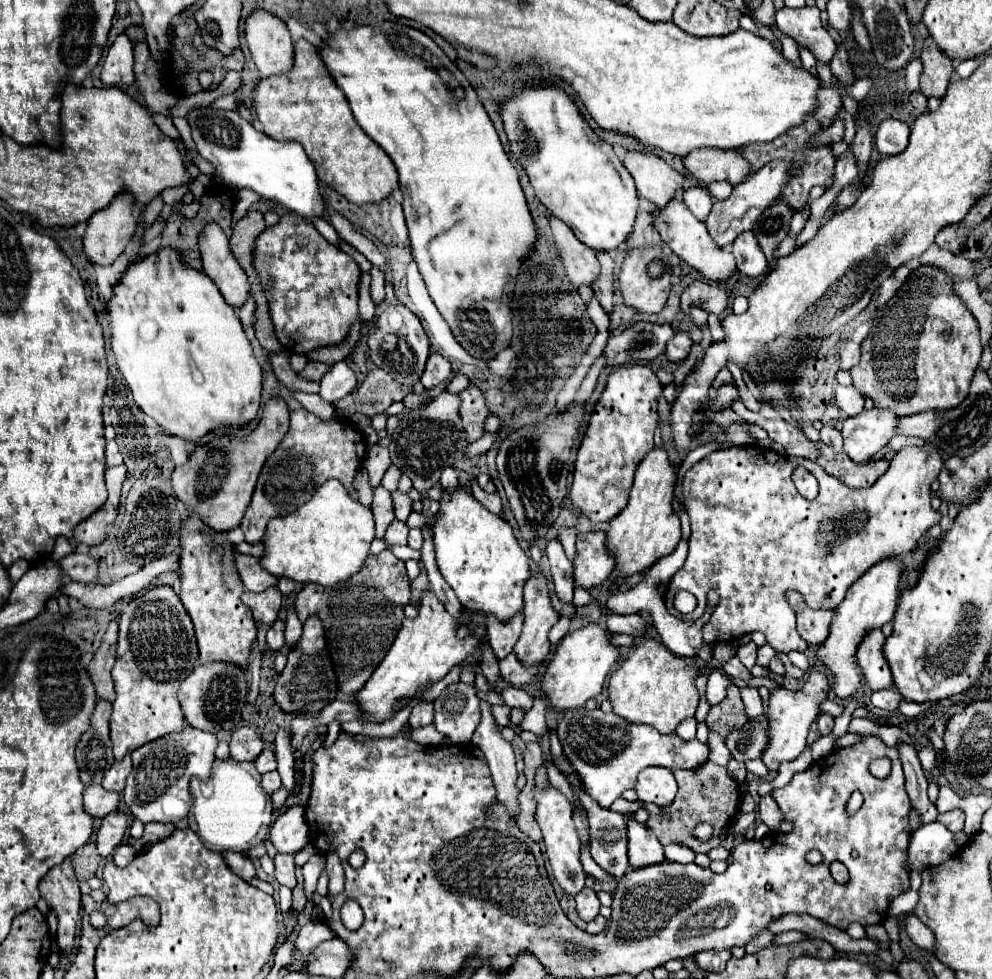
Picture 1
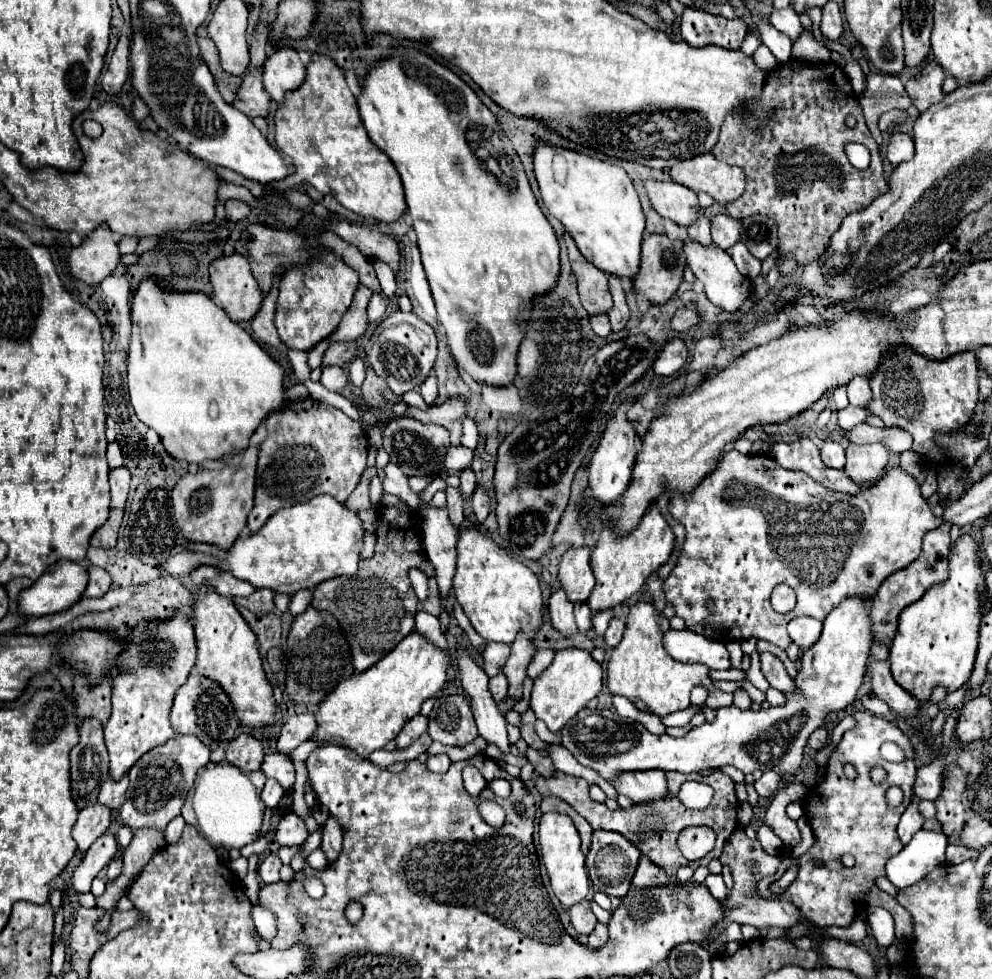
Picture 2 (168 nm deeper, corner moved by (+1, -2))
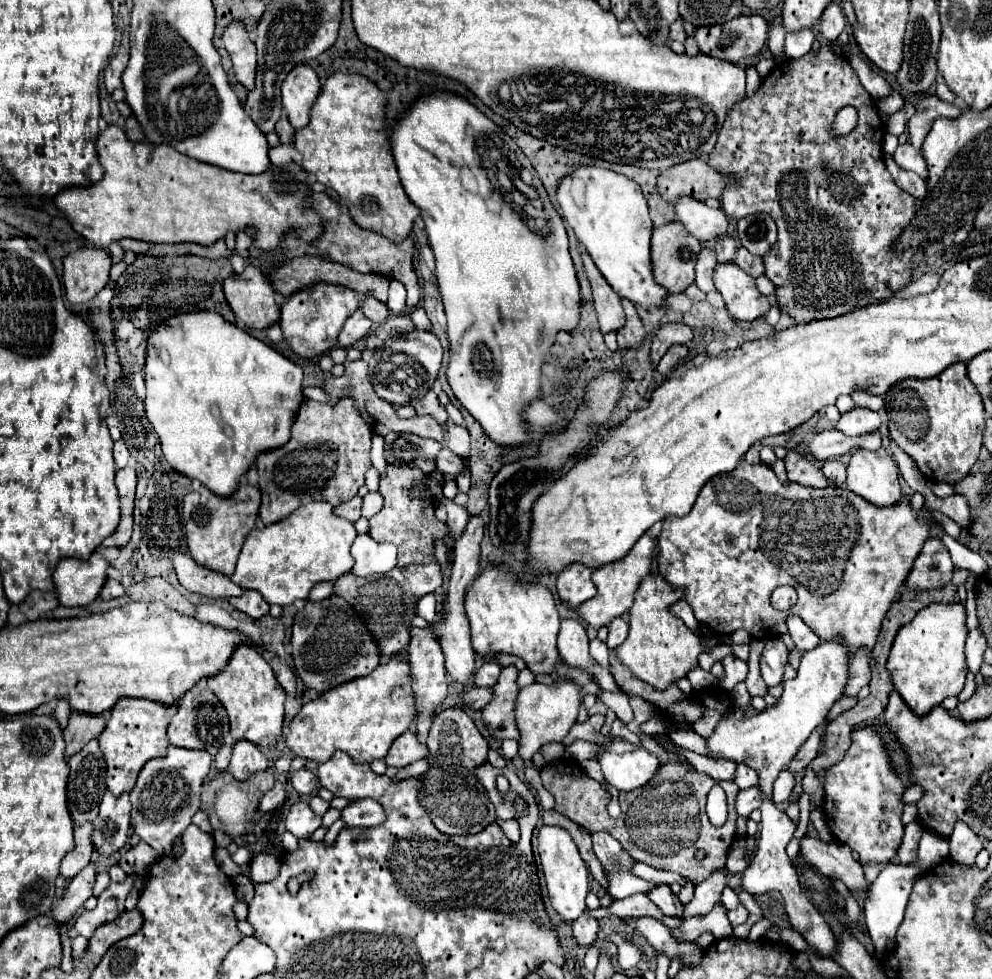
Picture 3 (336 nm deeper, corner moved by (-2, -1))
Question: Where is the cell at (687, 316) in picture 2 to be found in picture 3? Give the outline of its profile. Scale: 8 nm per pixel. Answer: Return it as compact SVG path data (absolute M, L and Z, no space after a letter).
M667 323L667 325L661 325L655 331L655 337L651 339L651 365L657 367L661 355L667 353L667 349L671 345L675 345L675 343L687 343L691 339L693 339L693 331L691 331L691 327L687 327L683 323Z

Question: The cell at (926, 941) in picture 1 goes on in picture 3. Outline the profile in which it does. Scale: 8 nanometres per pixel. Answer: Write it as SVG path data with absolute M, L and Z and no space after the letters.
M803 837L801 839L801 853L805 855L805 861L813 867L817 867L825 877L837 877L841 879L849 891L863 893L867 891L869 883L863 875L863 869L859 869L859 863L853 859L851 847L845 843L819 843L819 839Z

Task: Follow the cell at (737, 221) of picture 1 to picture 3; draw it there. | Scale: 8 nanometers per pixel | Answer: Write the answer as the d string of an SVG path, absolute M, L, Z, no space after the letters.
M723 235L723 239L717 239L715 255L717 255L719 263L731 263L735 259L735 251L737 251L737 245L735 245L733 237Z

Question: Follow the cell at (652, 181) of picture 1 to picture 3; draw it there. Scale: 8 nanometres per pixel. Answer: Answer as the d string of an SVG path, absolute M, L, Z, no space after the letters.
M691 197L679 199L675 203L675 213L677 213L677 219L687 227L687 231L695 235L701 243L719 239L721 235L727 233L727 227L729 227L729 221L723 209L711 209L705 203Z

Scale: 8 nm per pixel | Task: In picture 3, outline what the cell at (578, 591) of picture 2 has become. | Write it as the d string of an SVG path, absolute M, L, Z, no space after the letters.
M581 563L569 565L557 577L557 593L559 593L561 603L565 603L571 609L577 609L583 601L595 597L595 585L591 583L591 571Z

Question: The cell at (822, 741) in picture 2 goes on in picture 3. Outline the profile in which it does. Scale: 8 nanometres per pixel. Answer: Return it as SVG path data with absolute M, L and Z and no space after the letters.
M813 731L813 735L799 747L799 753L787 765L787 769L797 773L797 771L801 771L801 767L807 767L807 763L811 763L811 759L815 759L815 755L819 753L819 743L821 743L821 735L817 731Z

